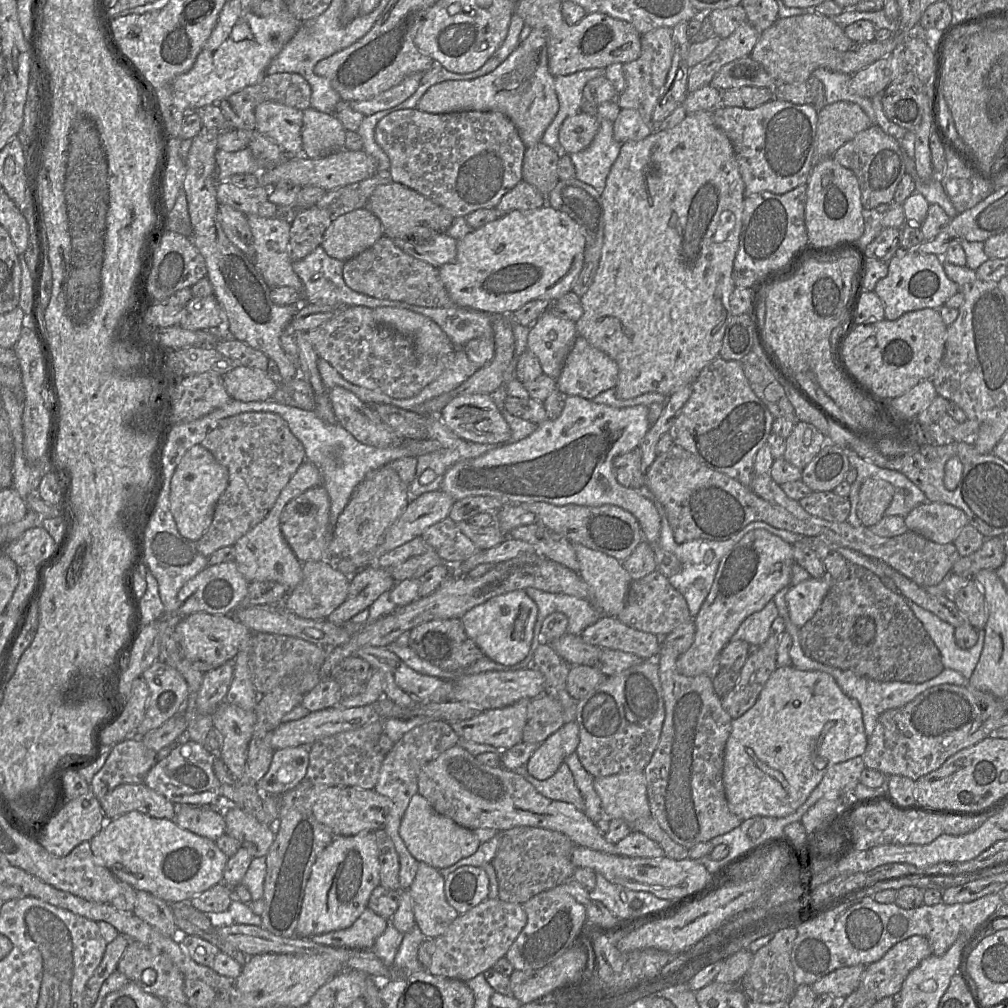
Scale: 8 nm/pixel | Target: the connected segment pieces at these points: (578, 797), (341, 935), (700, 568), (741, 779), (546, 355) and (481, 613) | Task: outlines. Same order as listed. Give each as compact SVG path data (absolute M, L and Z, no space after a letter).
M565 762L560 765L552 777L546 780L538 780L532 777L528 773L526 765L514 771L524 777L542 796L552 800L570 803L577 810L584 812L585 801L574 781L571 770Z
M367 908L350 927L315 935L310 939L314 943L335 948L370 950L387 925L388 919Z
M655 501L655 504L660 515L661 523L658 547L674 554L682 564L681 571L676 575L669 577L668 580L669 583L685 598L692 619L696 617L703 602L709 594L721 559L724 555L726 555L729 551L732 550L732 548L747 532L754 529L765 529L768 532L776 536L779 536L782 540L791 545L793 545L795 542L800 541L802 538L807 538L806 536L799 535L787 530L774 528L765 522L756 521L749 523L738 534L726 541L711 541L697 539L684 543L677 543L674 538L672 528L668 522L664 507L659 501Z
M792 665L777 667L756 703L743 715L732 719L723 765L723 786L729 809L742 821L756 816L785 817L807 800L833 765L862 756L867 745L858 701L848 697L830 674L802 671Z
M548 309L530 326L527 349L539 359L543 373L556 380L577 336L575 322L557 317Z
M517 590L493 597L472 608L461 621L467 636L476 643L486 657L499 664L515 665L530 651L537 617L536 603L524 590Z

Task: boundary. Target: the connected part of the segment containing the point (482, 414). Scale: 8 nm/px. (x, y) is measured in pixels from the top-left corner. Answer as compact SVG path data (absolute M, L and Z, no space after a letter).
M489 394L460 395L439 413L444 424L458 437L480 444L506 442L511 429Z

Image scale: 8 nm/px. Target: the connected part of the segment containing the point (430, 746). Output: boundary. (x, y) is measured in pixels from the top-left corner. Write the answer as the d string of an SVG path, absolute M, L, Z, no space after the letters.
M430 721L417 726L407 732L389 753L386 754L380 768L379 778L374 787L374 791L388 797L393 807L389 817L383 826L383 830L392 840L399 857L399 889L409 890L412 885L419 862L408 851L405 843L399 835L399 826L402 816L410 803L411 798L418 793L418 775L420 770L429 762L435 760L441 753L457 745L460 739L454 732L451 724L445 721Z

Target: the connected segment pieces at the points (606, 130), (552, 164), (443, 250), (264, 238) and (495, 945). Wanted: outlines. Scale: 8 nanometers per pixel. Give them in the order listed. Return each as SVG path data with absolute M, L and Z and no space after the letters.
M599 119L599 123L599 130L590 145L569 156L575 167L575 178L591 185L601 195L621 144L614 139L613 122Z
M542 141L525 149L522 179L534 186L545 198L558 181L559 156Z
M445 233L432 235L423 242L400 238L393 241L407 254L437 268L454 260L457 254L457 240Z
M246 215L254 240L255 254L252 262L258 272L262 275L270 288L292 287L300 294L300 303L306 303L304 299L304 286L302 280L294 272L293 262L288 253L288 242L290 233L290 218L265 218L256 215Z
M498 898L487 899L468 912L459 915L443 935L433 940L435 950L431 963L428 966L428 971L434 976L467 982L479 974L492 969L499 959L505 957L526 923L527 915L522 905L505 902Z

